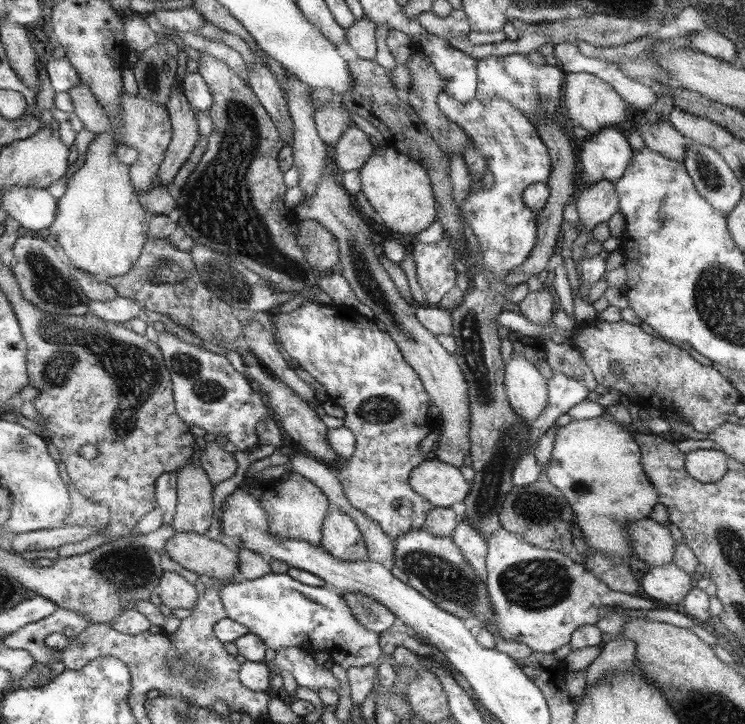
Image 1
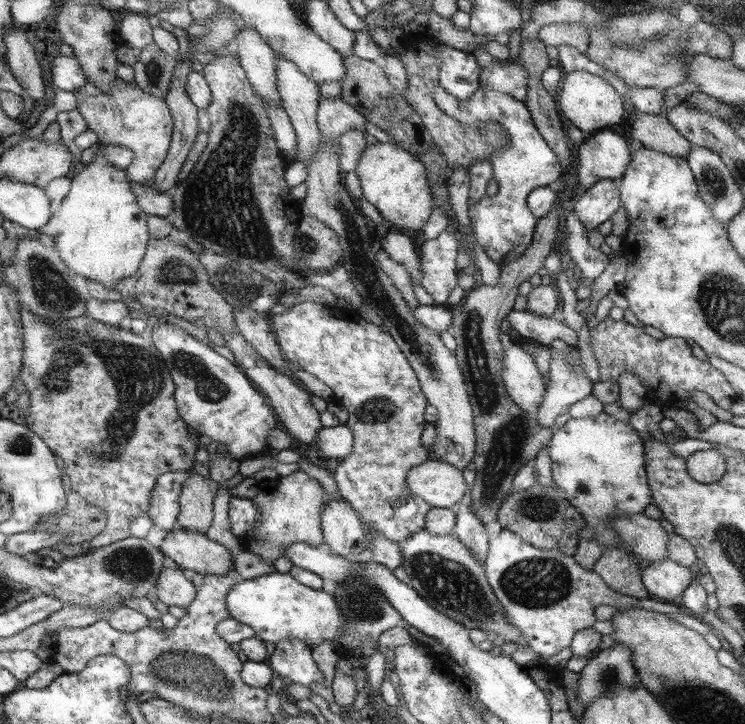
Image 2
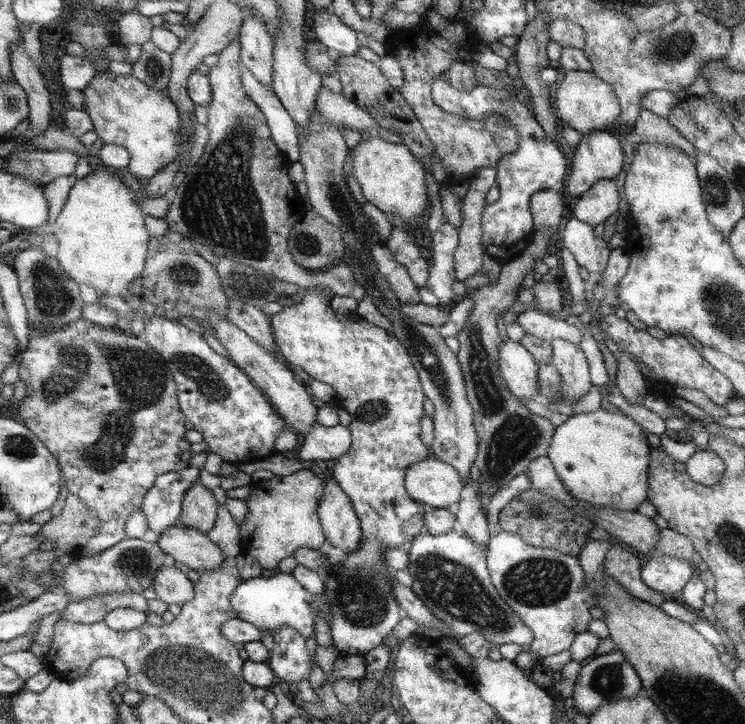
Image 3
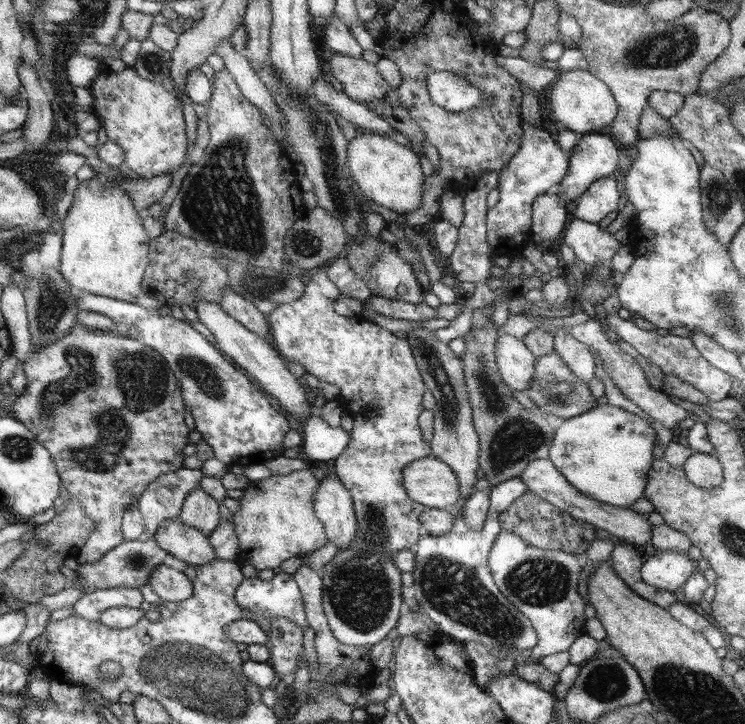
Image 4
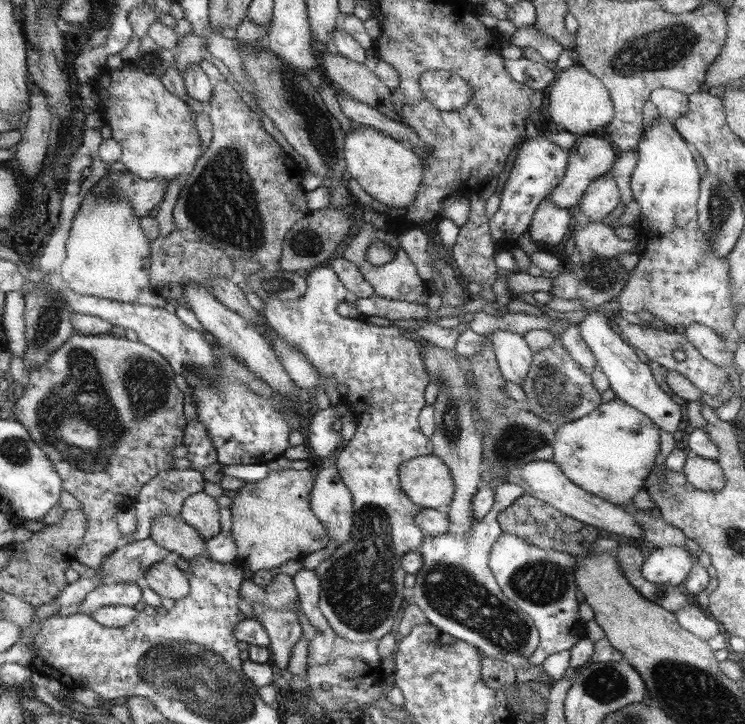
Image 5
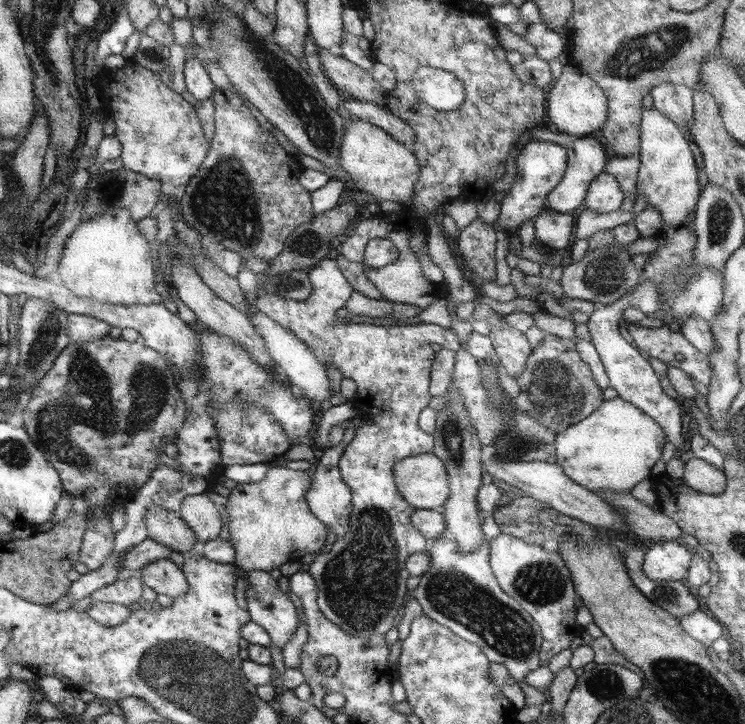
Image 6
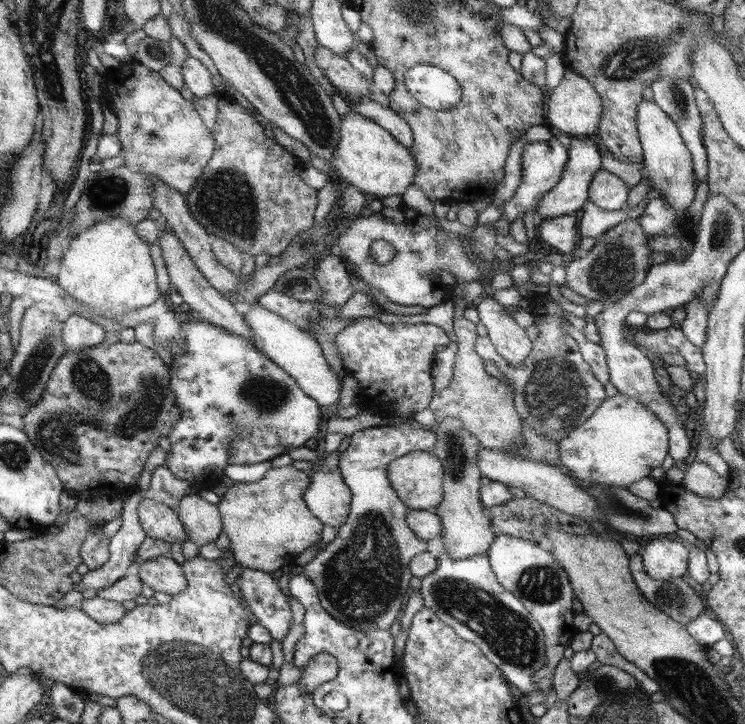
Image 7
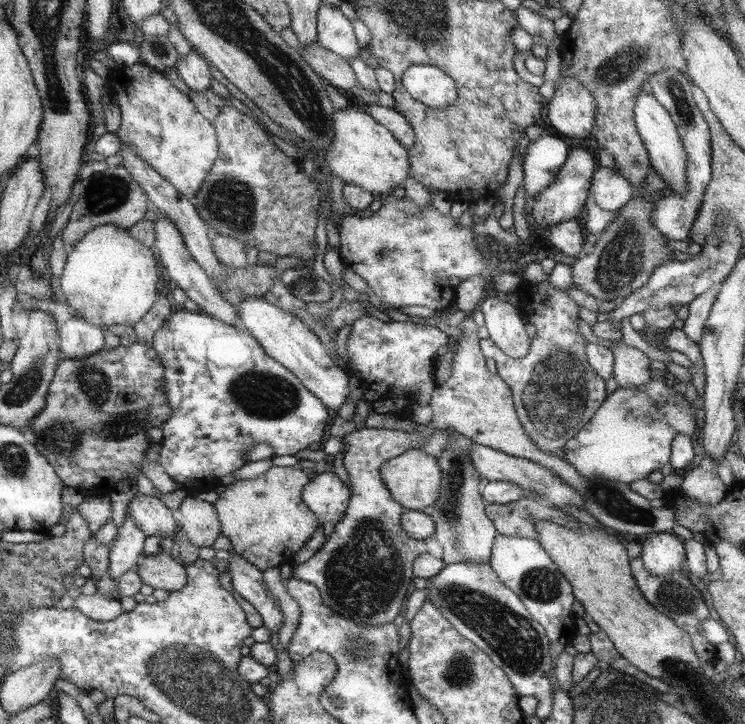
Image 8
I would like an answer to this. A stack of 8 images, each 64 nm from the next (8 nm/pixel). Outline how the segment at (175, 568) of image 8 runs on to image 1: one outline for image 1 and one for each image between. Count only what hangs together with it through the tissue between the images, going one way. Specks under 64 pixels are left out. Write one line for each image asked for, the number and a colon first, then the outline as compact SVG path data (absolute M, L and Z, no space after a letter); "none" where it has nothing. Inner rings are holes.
1: M165 570L163 576L159 578L159 586L157 586L157 596L161 598L161 604L165 604L169 610L183 610L183 614L187 614L189 608L195 606L197 592L195 588L189 584L187 578L183 578L181 574L177 574L175 570Z
2: M167 566L159 572L157 578L157 598L165 606L185 608L195 600L195 586L177 566Z
3: M161 566L155 574L155 582L151 588L157 594L157 600L165 604L181 606L185 602L191 602L195 598L195 584L187 580L187 574L175 566Z
4: M157 566L147 578L147 584L161 600L175 602L175 604L191 598L193 594L191 580L181 570L171 566Z
5: M169 562L153 564L141 576L141 584L143 586L149 586L155 594L165 596L165 598L171 598L171 600L187 598L187 594L191 592L187 574L181 572L179 568L175 568L175 564L169 564Z
6: M159 560L159 562L151 562L147 566L141 566L139 576L141 576L139 580L145 586L155 590L155 594L167 594L167 596L175 598L175 596L187 594L187 590L189 590L183 570L179 570L171 560Z
7: M159 556L151 560L139 560L137 562L137 576L143 584L153 588L155 592L165 594L181 594L187 588L187 578L181 568L171 556Z

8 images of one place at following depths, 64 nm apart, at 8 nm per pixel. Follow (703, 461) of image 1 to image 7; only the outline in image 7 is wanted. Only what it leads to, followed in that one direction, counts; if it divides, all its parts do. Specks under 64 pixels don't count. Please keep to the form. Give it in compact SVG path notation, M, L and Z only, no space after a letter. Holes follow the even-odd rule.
M693 462L685 470L681 486L683 486L683 490L687 490L689 494L695 494L697 498L719 500L727 492L729 482L725 482L721 476L717 476L707 464Z

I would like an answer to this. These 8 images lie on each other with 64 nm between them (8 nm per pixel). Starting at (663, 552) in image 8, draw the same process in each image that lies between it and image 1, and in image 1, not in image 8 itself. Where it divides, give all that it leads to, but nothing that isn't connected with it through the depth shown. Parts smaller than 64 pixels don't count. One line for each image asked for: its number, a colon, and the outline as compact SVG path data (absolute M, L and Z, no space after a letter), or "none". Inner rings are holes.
1: M661 564L649 568L647 574L641 576L643 596L661 602L661 604L679 604L685 594L693 588L695 576L689 576L685 570L675 564Z
2: M659 560L641 570L641 584L661 602L671 602L693 582L695 570L687 570L671 560Z
3: M653 556L641 566L641 580L651 590L657 590L665 596L681 592L683 586L697 574L693 562L683 562L669 556Z
4: M659 552L649 556L641 566L641 578L649 586L659 590L677 590L695 570L695 564L687 554Z
5: M665 546L649 552L641 566L641 576L655 584L681 584L691 572L695 558L685 546Z
6: M657 542L645 550L643 572L647 578L657 582L687 578L687 568L691 562L691 550L679 542Z
7: M657 536L641 550L643 570L647 576L661 580L687 576L687 546L677 536Z

